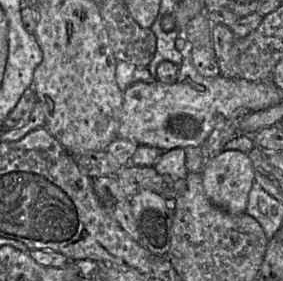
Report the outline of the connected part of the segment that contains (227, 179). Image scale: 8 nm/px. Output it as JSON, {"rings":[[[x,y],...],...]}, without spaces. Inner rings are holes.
{"rings":[[[222,150],[207,160],[201,171],[207,197],[232,215],[246,212],[248,194],[254,183],[254,169],[247,153]]]}

